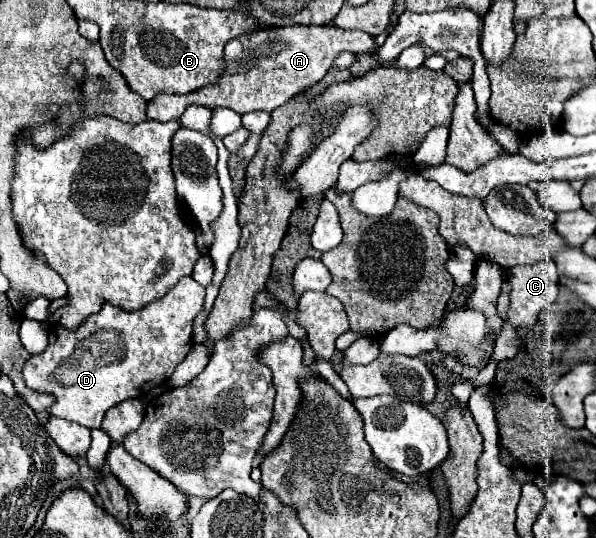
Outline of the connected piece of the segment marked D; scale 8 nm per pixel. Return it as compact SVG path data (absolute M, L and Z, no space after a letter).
M184 276L164 298L144 306L142 310L126 312L104 304L104 308L96 316L88 318L76 332L48 326L48 348L42 354L30 356L24 366L26 386L56 396L56 404L50 408L52 416L82 424L86 428L100 428L104 414L112 406L136 396L144 398L152 388L164 384L172 376L174 368L188 356L194 348L194 318L204 312L204 298L206 290L192 276Z

